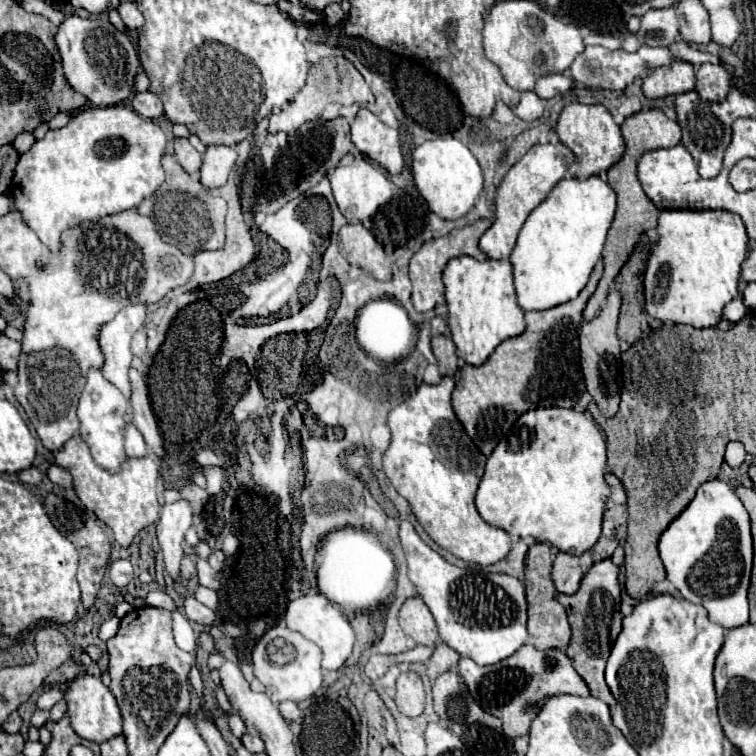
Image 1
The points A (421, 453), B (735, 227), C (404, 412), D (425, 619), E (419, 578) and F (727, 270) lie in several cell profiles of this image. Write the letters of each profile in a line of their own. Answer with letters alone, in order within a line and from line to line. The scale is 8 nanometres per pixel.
A C
B F
D
E

